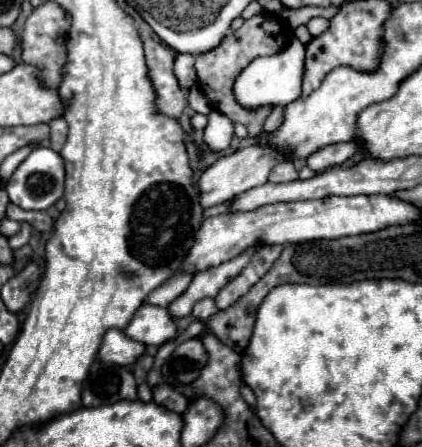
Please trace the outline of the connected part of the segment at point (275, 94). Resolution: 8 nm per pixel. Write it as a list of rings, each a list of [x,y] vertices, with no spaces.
[[[292,39],[292,43],[272,55],[272,57],[258,57],[254,59],[236,79],[234,95],[240,105],[248,109],[258,109],[262,105],[288,105],[296,101],[302,93],[302,67],[304,67],[304,55],[306,49],[298,39]]]

